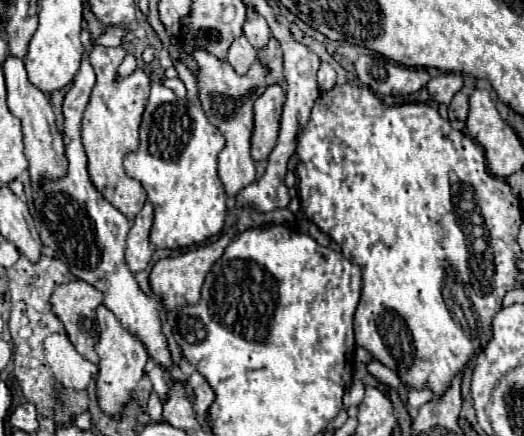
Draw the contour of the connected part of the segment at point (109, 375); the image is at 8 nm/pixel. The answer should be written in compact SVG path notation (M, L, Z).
M101 305L97 309L97 321L99 321L99 331L101 331L99 341L95 345L97 355L99 355L97 401L105 415L109 415L111 419L121 419L123 409L133 399L133 391L137 389L137 383L145 375L145 363L147 363L149 355L147 355L145 347L119 325L115 315L105 305Z

